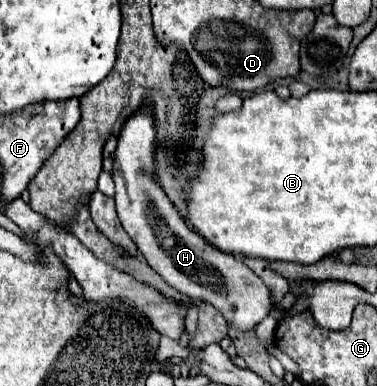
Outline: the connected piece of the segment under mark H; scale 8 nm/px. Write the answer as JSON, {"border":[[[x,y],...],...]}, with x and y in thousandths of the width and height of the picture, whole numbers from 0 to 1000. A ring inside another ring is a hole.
{"border":[[[385,254],[369,290],[342,301],[310,352],[316,373],[300,409],[305,528],[316,570],[353,611],[363,648],[385,663],[395,689],[480,762],[570,793],[602,839],[639,860],[676,855],[729,793],[729,767],[703,731],[623,663],[607,663],[554,637],[523,601],[512,601],[475,560],[469,539],[411,461],[411,269]],[[570,715],[592,720],[592,741],[570,741]]]}

